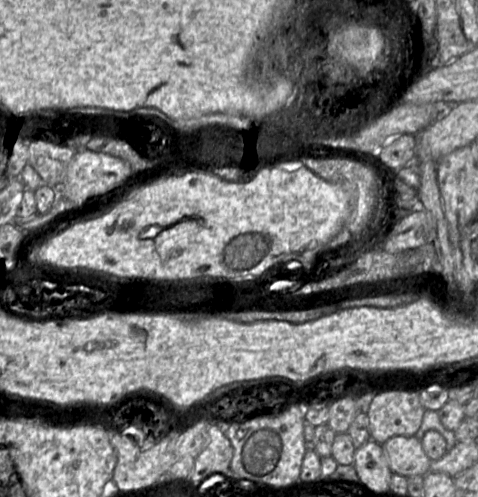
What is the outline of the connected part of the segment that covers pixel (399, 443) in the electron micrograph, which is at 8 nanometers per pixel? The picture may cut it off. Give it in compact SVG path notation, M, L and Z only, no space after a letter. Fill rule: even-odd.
M395 436L380 445L393 474L408 478L429 473L431 460L424 452L421 440L416 437Z

